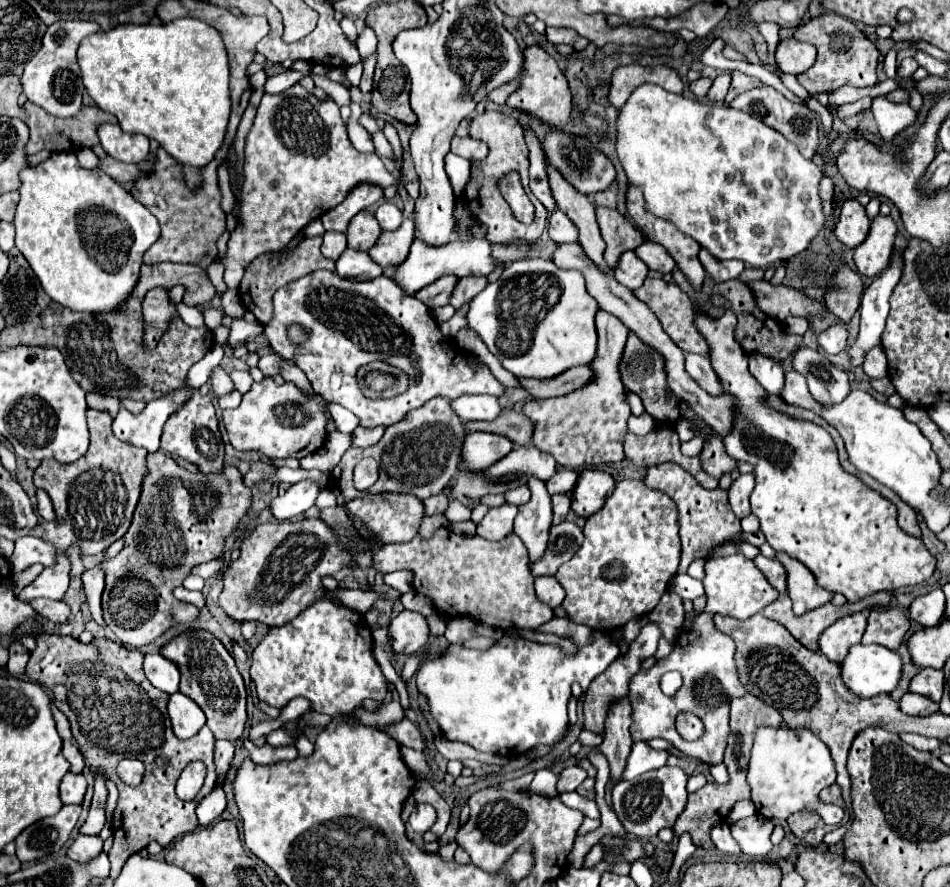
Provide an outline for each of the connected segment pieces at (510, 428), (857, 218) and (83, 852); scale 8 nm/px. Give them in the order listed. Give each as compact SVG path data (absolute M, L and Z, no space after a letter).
M502 411L496 421L492 423L464 423L464 429L470 431L488 431L488 433L500 433L508 437L516 445L528 445L532 439L532 421L518 411Z
M846 199L842 203L840 217L834 229L834 235L838 237L838 241L854 249L866 239L868 229L870 229L870 219L866 217L864 207L856 199Z
M80 833L80 835L74 839L74 843L68 847L66 855L68 855L70 859L74 859L74 861L84 863L84 861L96 857L100 851L102 851L102 839L100 839L100 837L88 837L88 835L82 835L82 833Z

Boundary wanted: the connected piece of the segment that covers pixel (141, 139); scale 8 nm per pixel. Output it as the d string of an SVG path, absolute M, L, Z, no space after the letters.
M100 125L98 137L104 151L118 161L142 163L148 157L148 137L124 133L120 125Z

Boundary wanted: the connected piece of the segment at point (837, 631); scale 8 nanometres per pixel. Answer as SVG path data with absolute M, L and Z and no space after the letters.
M854 613L838 619L820 635L820 653L830 661L840 663L852 645L858 645L866 629L864 613Z

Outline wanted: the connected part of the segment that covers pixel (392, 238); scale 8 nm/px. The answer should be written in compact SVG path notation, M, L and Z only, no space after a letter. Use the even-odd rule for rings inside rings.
M406 215L402 227L398 231L382 233L378 243L368 251L368 255L380 267L396 267L408 257L412 241L414 241L414 223L412 217Z

